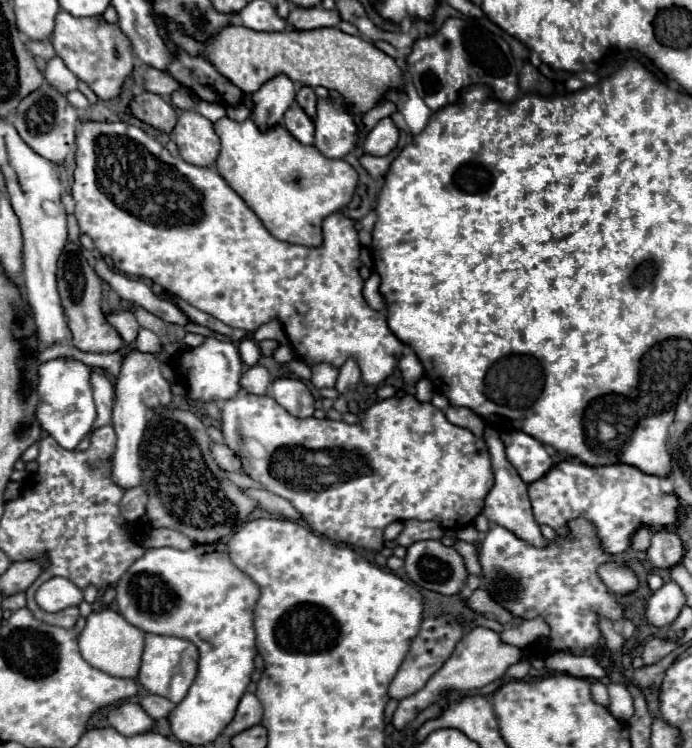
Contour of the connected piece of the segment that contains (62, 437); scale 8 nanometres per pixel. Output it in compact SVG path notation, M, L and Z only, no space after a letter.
M48 360L38 366L38 396L40 402L36 406L36 418L62 448L74 450L78 442L90 432L94 420L96 420L96 410L94 410L94 400L92 400L92 388L88 382L88 366L78 362L78 360Z

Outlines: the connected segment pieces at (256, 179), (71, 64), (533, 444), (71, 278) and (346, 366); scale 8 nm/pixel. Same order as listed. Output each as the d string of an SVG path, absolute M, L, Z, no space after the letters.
M224 116L214 128L222 142L216 160L218 172L242 194L268 232L290 244L320 246L322 220L350 202L358 184L358 172L346 160L326 158L316 146L302 146L282 124L262 132L252 118L236 122Z
M60 10L50 40L64 64L78 76L78 80L84 80L102 100L116 98L124 80L134 70L134 52L128 38L114 24L106 24L102 16L76 18L66 10Z
M504 432L502 440L506 444L508 460L524 482L530 484L550 470L552 458L548 456L544 444L540 444L536 438L528 436L526 432Z
M68 242L58 258L58 292L72 330L72 344L83 352L111 353L123 346L120 334L110 326L102 312L102 282L80 246Z
M348 358L340 366L340 374L338 374L338 380L336 380L336 390L338 390L338 394L346 394L346 392L354 390L358 382L360 382L358 364L354 362L354 358Z

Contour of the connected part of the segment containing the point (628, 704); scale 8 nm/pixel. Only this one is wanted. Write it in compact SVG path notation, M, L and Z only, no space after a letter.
M612 682L608 686L608 694L610 694L610 704L608 704L610 714L614 714L614 718L618 718L620 722L630 720L634 714L634 702L632 702L632 696L626 690L626 686Z

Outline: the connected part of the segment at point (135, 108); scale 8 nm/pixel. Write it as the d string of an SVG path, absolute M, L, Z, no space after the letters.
M150 92L136 94L134 100L130 102L130 112L138 120L150 124L160 132L172 132L176 126L176 112L158 94L150 94Z

